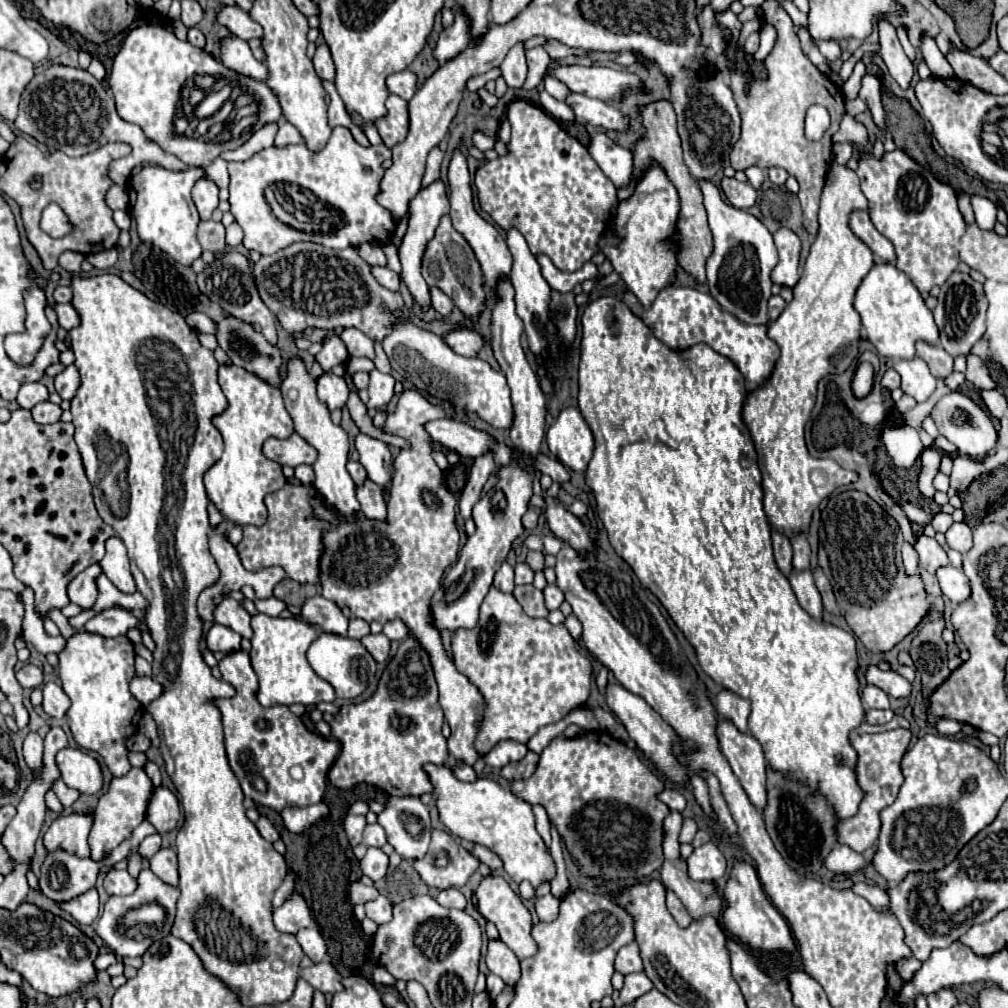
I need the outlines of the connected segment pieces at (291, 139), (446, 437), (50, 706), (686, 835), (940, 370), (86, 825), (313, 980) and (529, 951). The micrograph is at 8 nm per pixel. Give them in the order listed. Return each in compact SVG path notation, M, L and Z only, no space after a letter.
M287 121L279 123L275 145L283 147L283 145L291 145L291 143L301 143L301 141L305 141L305 139L301 137L301 133L297 133L297 129L293 125L289 125Z
M443 417L425 423L425 431L433 441L457 451L461 457L475 459L481 457L481 453L489 453L489 449L493 449L493 459L497 461L497 465L505 465L505 461L513 457L511 447L493 439L487 431L477 429L465 421Z
M49 681L43 685L43 711L55 719L63 719L67 709L69 709L71 701L65 695L65 691L61 689L61 685L57 685L55 681Z
M685 819L685 821L683 821L681 835L679 835L679 841L681 841L681 843L691 843L693 837L695 837L695 833L697 833L697 823L695 823L695 819Z
M917 341L917 355L929 365L931 373L941 381L953 369L953 357L939 345L929 345L925 341Z
M61 815L43 835L47 853L67 851L77 857L89 857L87 835L91 829L91 817L85 815Z
M325 959L323 963L319 965L311 965L311 967L305 967L301 969L301 979L305 979L307 983L313 985L313 989L321 991L321 993L337 993L343 989L339 977L337 977L337 971L333 969L333 965L329 963L329 959Z
M493 875L485 877L479 883L475 895L477 895L477 901L479 901L479 913L487 921L495 923L495 927L499 931L499 939L517 955L519 961L523 961L523 959L531 957L533 953L537 953L537 943L531 937L531 925L533 925L531 923L531 913L521 903L521 897L509 887L509 883L503 877L493 877Z

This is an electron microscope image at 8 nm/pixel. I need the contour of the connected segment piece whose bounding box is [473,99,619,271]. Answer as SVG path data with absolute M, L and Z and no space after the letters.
M515 99L507 107L507 119L511 123L507 155L493 161L481 161L475 171L473 183L477 189L479 205L503 231L519 229L527 239L533 255L547 255L561 271L577 271L601 251L599 239L603 237L611 219L611 211L619 201L617 189L591 159L587 147L579 139L571 137L565 129L561 129L559 123L541 107L523 99Z

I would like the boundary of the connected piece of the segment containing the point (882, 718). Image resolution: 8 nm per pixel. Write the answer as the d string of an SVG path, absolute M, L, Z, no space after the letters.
M867 709L865 711L865 721L871 725L881 725L887 723L893 717L891 709Z

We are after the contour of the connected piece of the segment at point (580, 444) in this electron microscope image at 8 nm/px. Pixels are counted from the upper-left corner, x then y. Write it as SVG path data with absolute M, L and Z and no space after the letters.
M577 407L559 413L547 431L549 451L571 471L585 471L593 453L593 433Z

